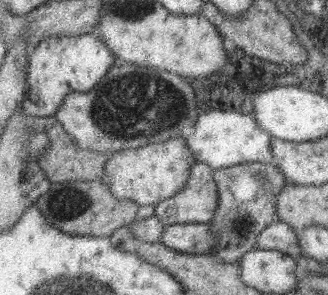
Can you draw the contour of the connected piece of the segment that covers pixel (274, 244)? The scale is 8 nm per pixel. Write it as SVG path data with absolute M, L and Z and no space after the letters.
M279 219L266 226L260 233L260 237L257 239L257 248L284 252L294 259L303 255L297 231Z

